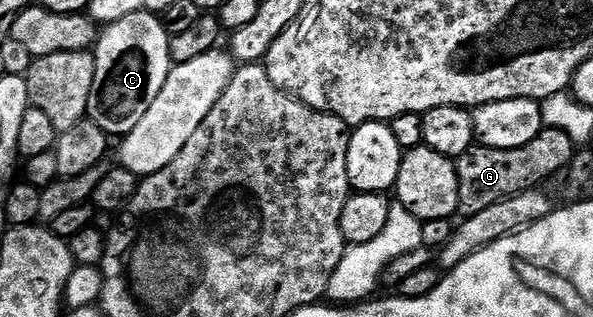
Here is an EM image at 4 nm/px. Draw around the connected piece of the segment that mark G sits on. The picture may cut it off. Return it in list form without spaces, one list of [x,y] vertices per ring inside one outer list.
[[[545,127],[534,142],[514,150],[472,147],[465,156],[456,160],[460,178],[460,212],[465,217],[473,216],[478,214],[478,210],[486,210],[486,206],[494,206],[494,202],[502,202],[528,188],[551,181],[572,161],[577,151],[577,145],[563,130],[549,127]]]

